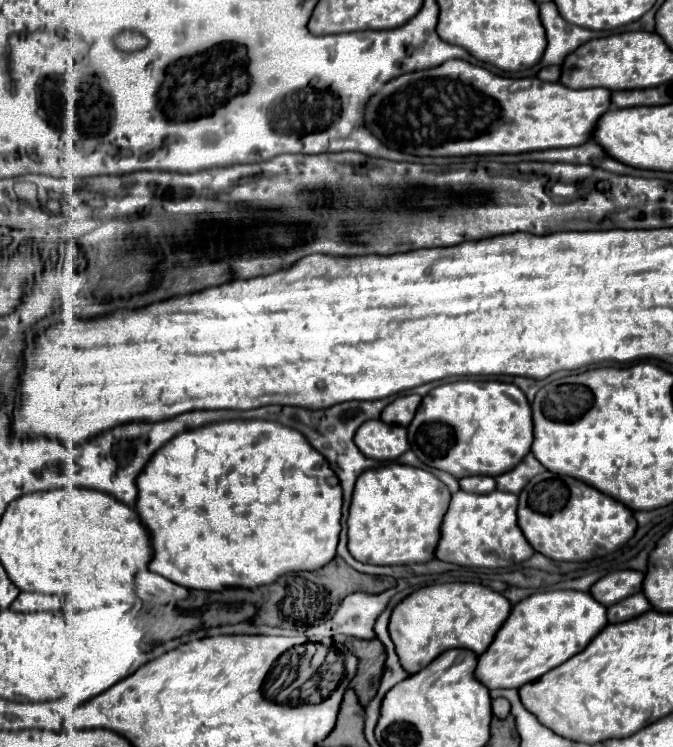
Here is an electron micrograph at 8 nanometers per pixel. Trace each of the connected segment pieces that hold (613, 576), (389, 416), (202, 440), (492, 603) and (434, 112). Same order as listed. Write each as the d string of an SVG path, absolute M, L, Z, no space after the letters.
M616 570L600 578L592 588L590 594L604 606L612 606L636 592L642 590L644 574L638 570Z
M408 394L408 396L400 396L394 402L390 402L384 410L382 410L382 422L386 424L400 424L400 426L408 426L416 414L416 408L420 404L420 396L418 394Z
M226 420L226 422L214 422L206 424L194 430L188 430L180 436L174 436L168 444L164 444L152 460L144 466L144 472L140 472L138 480L138 502L136 510L148 528L152 536L152 548L154 556L148 564L150 572L156 572L176 584L182 584L186 588L194 590L206 590L206 592L218 592L224 588L258 588L272 584L278 576L298 570L318 570L324 564L328 564L336 556L338 546L338 534L340 534L340 516L342 516L342 488L332 472L328 460L316 452L304 436L292 428L280 426L276 422L266 420Z
M450 582L420 588L406 596L390 616L390 636L400 662L408 674L424 670L448 648L466 648L476 656L484 654L504 624L512 604L498 592L472 582Z
M450 60L442 66L430 68L430 70L420 70L412 74L398 76L384 84L366 104L366 128L372 130L376 138L380 138L386 146L414 154L414 156L470 156L470 154L520 154L520 152L532 152L532 150L548 150L548 148L570 148L570 146L582 146L586 144L594 130L598 120L610 110L612 102L612 92L606 88L586 88L586 90L572 90L566 88L560 82L542 82L540 78L506 78L506 76L496 76L486 68L474 66L464 60Z

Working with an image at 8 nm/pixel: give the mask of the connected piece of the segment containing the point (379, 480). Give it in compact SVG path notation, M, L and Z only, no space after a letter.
M398 462L370 468L356 480L348 516L348 550L356 560L378 566L428 562L436 554L448 504L448 488L428 470Z

